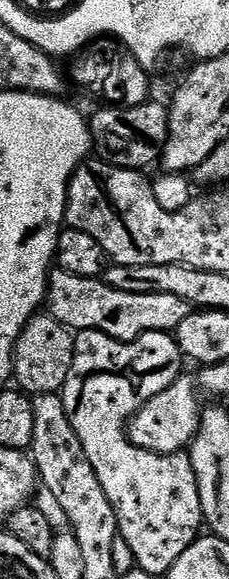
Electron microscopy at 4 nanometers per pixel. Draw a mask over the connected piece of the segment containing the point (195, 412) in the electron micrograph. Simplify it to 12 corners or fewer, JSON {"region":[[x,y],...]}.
{"region":[[189,376],[150,398],[128,423],[133,446],[183,453],[204,402]]}

